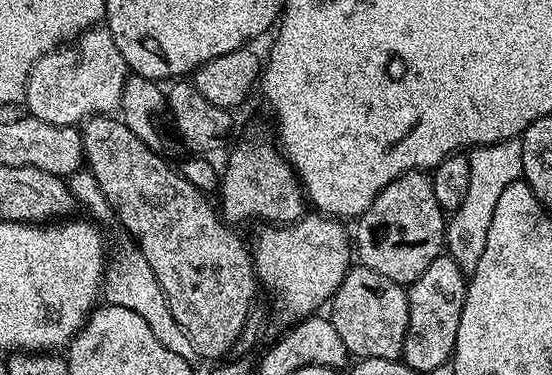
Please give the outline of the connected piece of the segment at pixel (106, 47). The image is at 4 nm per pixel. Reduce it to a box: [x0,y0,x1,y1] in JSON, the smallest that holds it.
[25,26,128,125]

